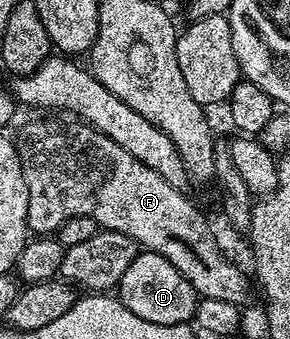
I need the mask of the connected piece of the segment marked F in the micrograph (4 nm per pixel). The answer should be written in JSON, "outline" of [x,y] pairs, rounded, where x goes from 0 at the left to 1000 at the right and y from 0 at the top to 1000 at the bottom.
{"outline":[[[159,339],[148,357],[103,357],[55,401],[62,466],[83,504],[97,552],[97,646],[90,673],[117,693],[183,690],[221,658],[262,634],[303,634],[359,676],[397,676],[472,711],[493,737],[552,752],[607,788],[662,835],[686,879],[772,882],[834,906],[862,876],[862,829],[790,770],[762,758],[766,735],[738,714],[738,687],[710,640],[652,593],[631,560],[593,552],[524,493],[497,493],[483,469],[441,457],[428,434],[386,422],[372,398],[331,386],[317,372],[266,351],[183,357]]]}

